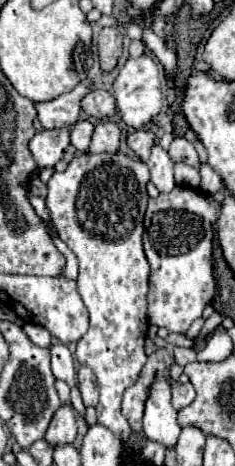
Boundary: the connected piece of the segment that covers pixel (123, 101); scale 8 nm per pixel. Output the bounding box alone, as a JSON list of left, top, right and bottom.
[112,54,163,130]

